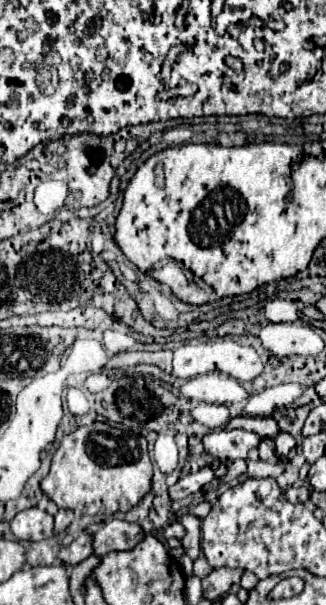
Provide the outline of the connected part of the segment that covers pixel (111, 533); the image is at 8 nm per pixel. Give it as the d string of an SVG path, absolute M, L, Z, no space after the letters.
M112 518L112 520L104 522L104 526L100 530L96 530L92 534L92 538L94 538L94 542L92 542L94 554L102 558L110 552L132 550L138 542L144 540L144 530L138 524Z

